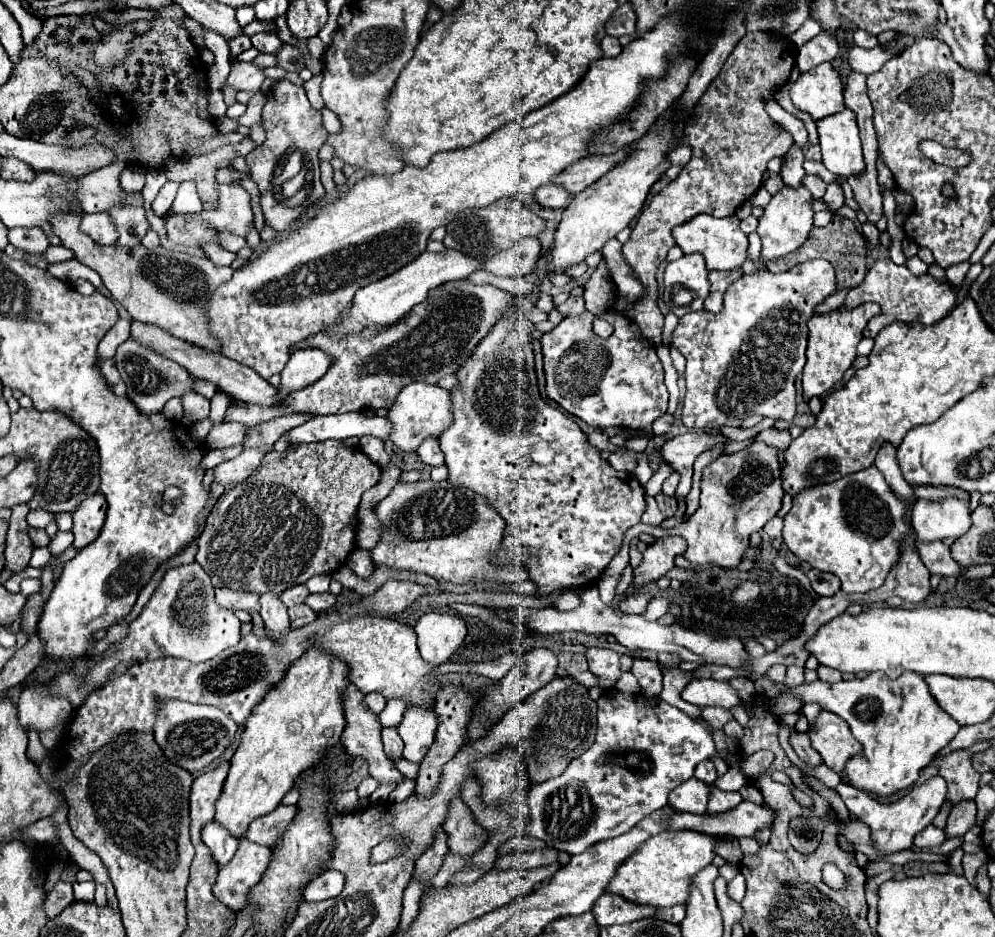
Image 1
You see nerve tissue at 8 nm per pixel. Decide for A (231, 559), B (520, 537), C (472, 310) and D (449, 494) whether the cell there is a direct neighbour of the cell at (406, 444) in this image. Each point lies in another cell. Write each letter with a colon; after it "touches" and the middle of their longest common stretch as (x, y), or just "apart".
A: apart
B: touches (451, 415)
C: touches (410, 383)
D: apart

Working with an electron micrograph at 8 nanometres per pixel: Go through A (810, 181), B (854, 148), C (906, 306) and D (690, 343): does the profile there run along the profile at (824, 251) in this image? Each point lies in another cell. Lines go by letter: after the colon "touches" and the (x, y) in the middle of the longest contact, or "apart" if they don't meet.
A: apart
B: apart
C: touches (863, 279)
D: touches (806, 261)

